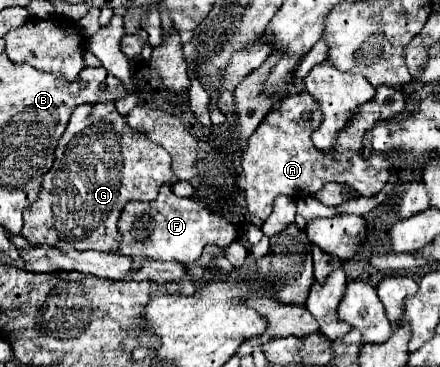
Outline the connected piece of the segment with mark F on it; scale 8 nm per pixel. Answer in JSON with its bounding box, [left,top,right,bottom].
[119,184,237,268]

